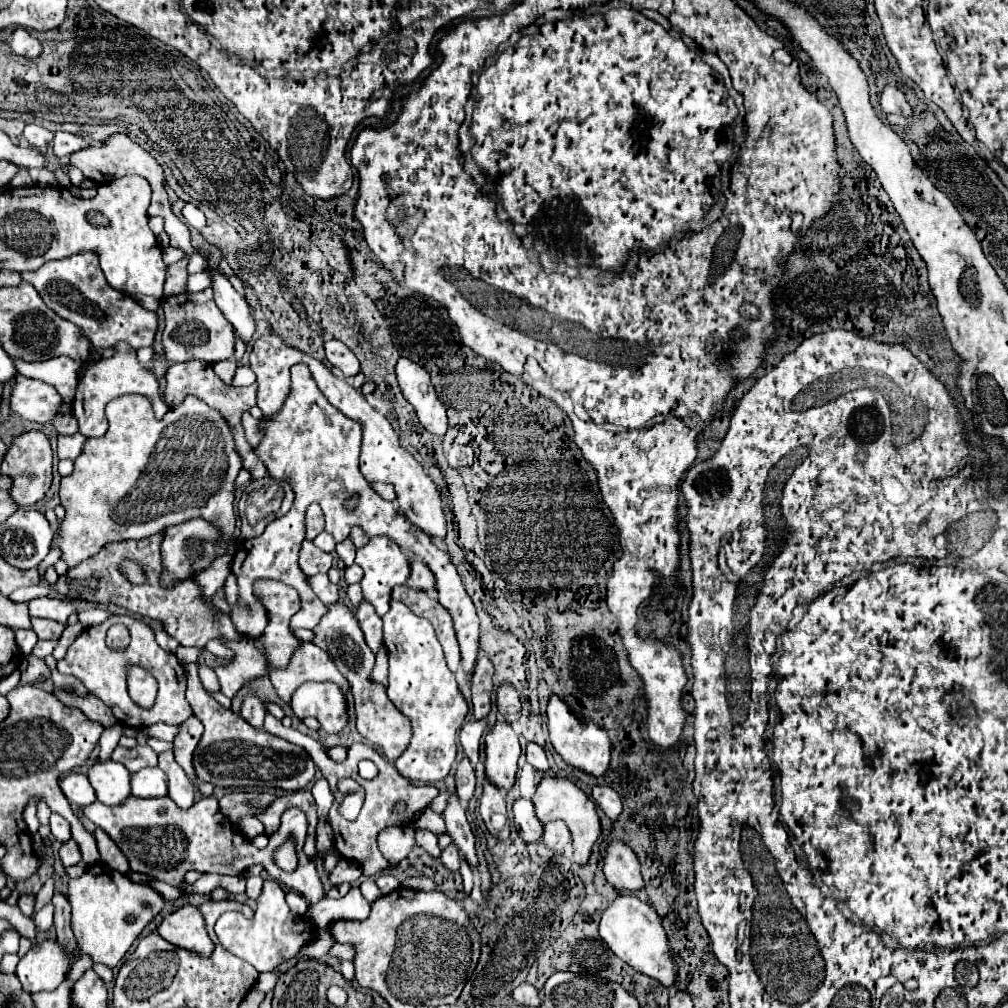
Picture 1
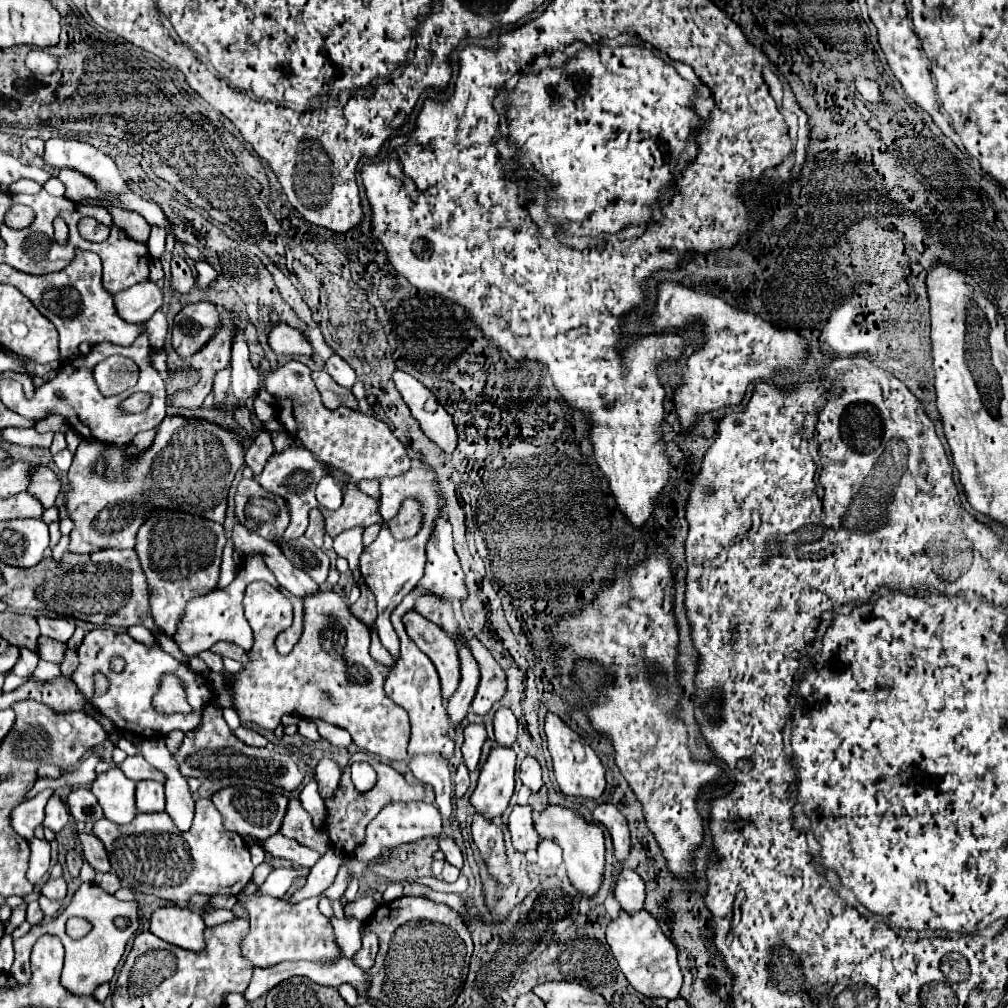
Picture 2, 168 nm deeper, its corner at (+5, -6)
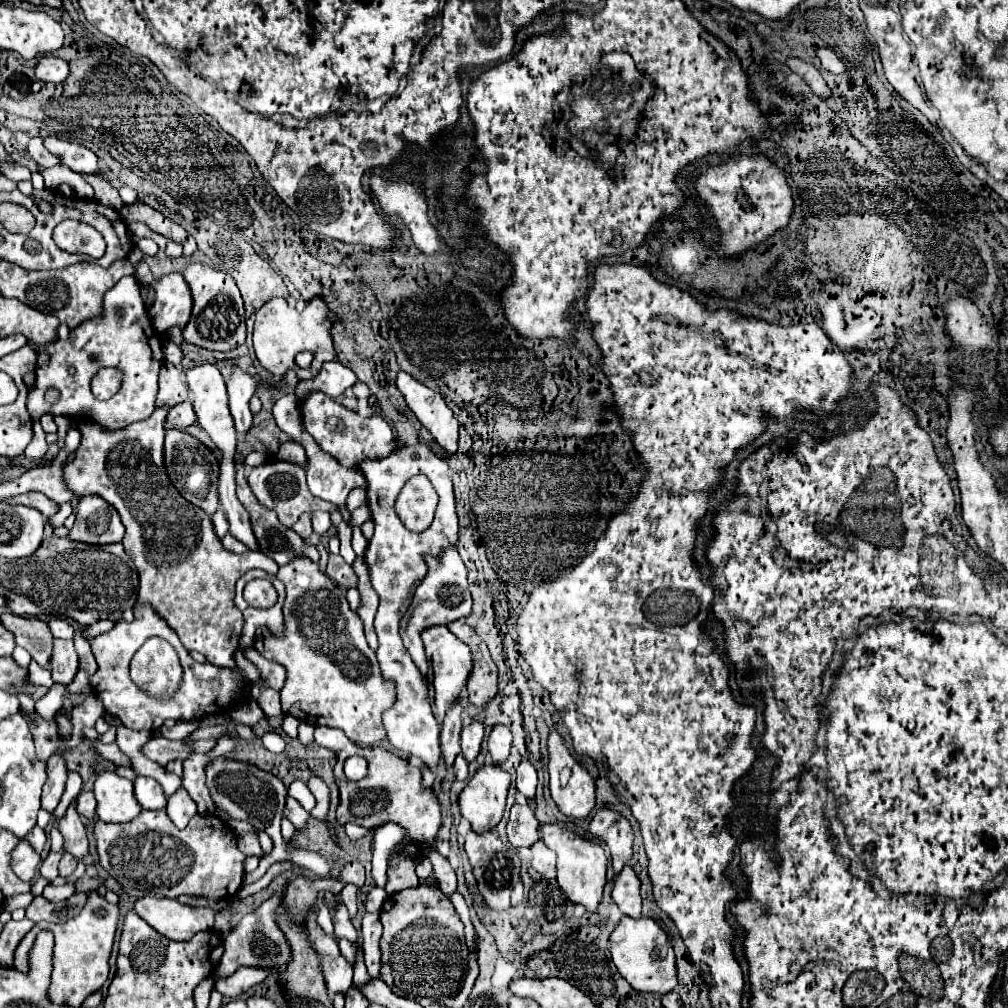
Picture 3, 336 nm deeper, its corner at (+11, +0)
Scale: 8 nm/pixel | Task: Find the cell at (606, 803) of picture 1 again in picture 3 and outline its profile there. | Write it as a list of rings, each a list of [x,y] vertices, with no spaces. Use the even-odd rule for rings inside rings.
[[[603,808],[593,816],[593,820],[589,824],[589,832],[591,832],[593,840],[601,840],[609,848],[613,868],[619,874],[633,856],[631,824],[619,812]]]

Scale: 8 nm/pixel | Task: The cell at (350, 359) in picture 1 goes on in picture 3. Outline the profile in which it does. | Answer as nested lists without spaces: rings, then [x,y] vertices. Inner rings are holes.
[[[325,362],[317,378],[305,382],[305,390],[295,390],[297,398],[303,402],[311,392],[323,392],[331,398],[339,398],[357,382],[357,376],[351,368],[341,362]]]

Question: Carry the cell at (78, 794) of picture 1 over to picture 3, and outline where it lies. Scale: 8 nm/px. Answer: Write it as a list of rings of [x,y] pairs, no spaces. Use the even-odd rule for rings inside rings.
[[[81,792],[77,796],[77,810],[79,810],[79,814],[83,814],[87,818],[95,818],[97,816],[95,808],[97,808],[97,802],[95,802],[93,792]]]

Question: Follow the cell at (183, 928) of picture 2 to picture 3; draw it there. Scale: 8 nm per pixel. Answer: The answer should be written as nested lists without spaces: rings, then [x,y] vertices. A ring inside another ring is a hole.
[[[143,896],[135,902],[133,910],[159,934],[169,940],[189,940],[197,932],[213,930],[215,910],[203,906],[187,906],[171,898]]]

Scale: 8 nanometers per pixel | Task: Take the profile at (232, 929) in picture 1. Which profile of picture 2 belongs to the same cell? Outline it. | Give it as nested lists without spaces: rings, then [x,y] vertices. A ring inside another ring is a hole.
[[[239,894],[239,904],[243,904],[249,910],[251,930],[249,934],[239,942],[241,956],[247,958],[253,966],[269,968],[279,962],[287,960],[331,960],[339,956],[339,946],[333,938],[333,928],[329,920],[319,912],[317,902],[319,898],[307,898],[299,904],[291,904],[287,900],[279,900],[267,894]]]

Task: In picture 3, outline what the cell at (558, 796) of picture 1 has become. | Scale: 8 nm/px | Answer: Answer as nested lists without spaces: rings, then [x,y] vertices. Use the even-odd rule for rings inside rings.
[[[545,824],[539,828],[541,828],[539,832],[543,834],[543,842],[547,842],[547,846],[551,846],[551,850],[555,850],[557,854],[559,888],[567,894],[571,902],[585,906],[585,910],[591,914],[597,912],[601,896],[603,896],[603,888],[605,888],[605,874],[607,874],[607,858],[603,848],[595,842],[587,842],[579,838],[573,832],[565,832],[565,828],[559,824]]]

